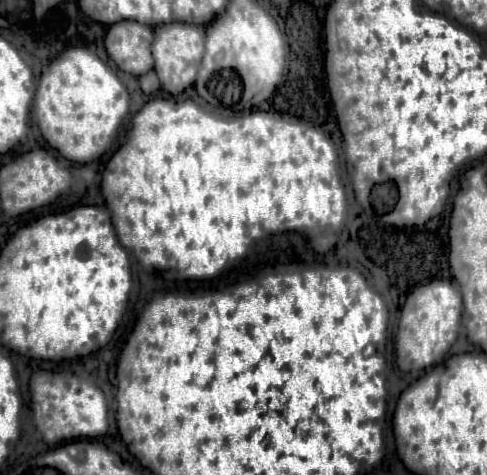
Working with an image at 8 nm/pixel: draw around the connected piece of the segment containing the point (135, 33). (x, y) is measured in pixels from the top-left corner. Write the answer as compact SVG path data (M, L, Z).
M119 21L119 23L113 23L105 35L105 49L109 53L109 57L115 61L115 65L121 69L121 71L127 71L131 75L143 75L147 71L153 69L153 57L151 57L151 33L153 33L153 27L149 25L143 25L143 23L137 23L137 21Z

